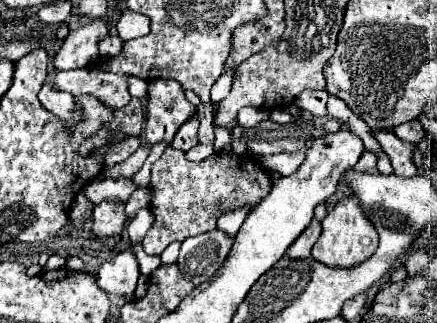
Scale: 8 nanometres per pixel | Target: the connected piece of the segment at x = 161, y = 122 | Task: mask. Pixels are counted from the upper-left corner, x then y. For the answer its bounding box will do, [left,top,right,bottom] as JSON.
[144,79,196,145]

